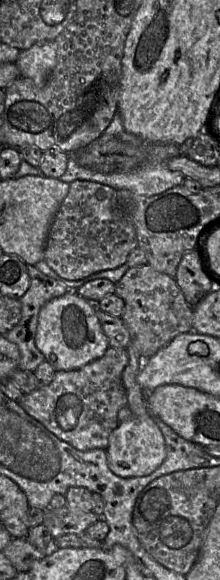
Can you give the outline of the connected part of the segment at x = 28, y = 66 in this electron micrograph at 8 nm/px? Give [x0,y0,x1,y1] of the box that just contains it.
[16,41,57,86]

